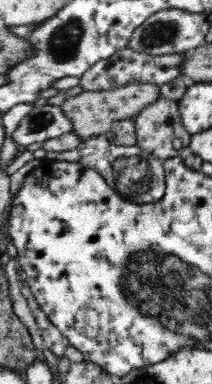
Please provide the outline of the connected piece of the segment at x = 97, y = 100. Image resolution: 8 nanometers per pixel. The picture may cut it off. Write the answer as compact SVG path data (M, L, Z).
M130 82L116 89L108 89L108 91L86 91L76 97L65 99L61 105L62 110L68 119L74 124L73 131L81 137L81 139L89 138L93 135L105 134L113 122L123 119L133 119L148 104L154 103L161 98L160 87L152 82Z

